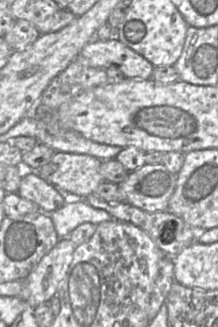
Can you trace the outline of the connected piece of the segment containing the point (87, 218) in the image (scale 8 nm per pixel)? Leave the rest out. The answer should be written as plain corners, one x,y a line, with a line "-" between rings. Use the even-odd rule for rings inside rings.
82,197
70,198
50,215
60,239
68,237
82,223
90,222
98,225
112,219
108,212
91,206

